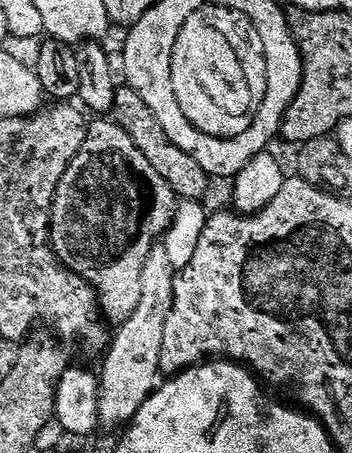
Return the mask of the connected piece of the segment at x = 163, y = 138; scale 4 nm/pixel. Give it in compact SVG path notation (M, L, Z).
M127 86L117 87L110 116L116 121L116 125L122 130L126 130L126 134L130 134L130 142L134 142L134 146L138 146L138 150L142 150L142 154L146 154L150 166L154 166L154 170L158 170L158 174L164 179L166 186L170 186L170 190L174 190L174 194L180 200L203 201L205 199L204 195L208 192L210 177L202 170L202 166L198 166L198 162L194 162L194 158L190 158L185 151L174 146L174 142L170 142L170 138L166 134L166 130L162 130L158 118L154 118L154 110L150 110L150 106L146 106L146 102L142 102L142 94L138 94L133 88Z

